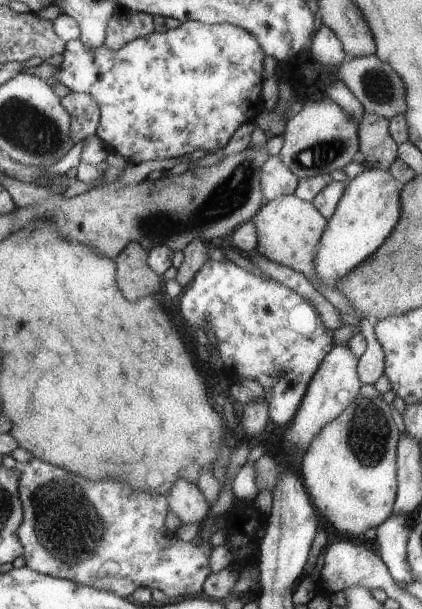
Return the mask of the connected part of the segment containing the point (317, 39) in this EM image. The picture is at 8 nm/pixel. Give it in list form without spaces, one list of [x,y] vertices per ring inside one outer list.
[[[324,25],[316,32],[310,52],[318,60],[318,64],[322,64],[322,66],[338,67],[347,60],[342,41],[335,32],[332,32],[331,28]]]

